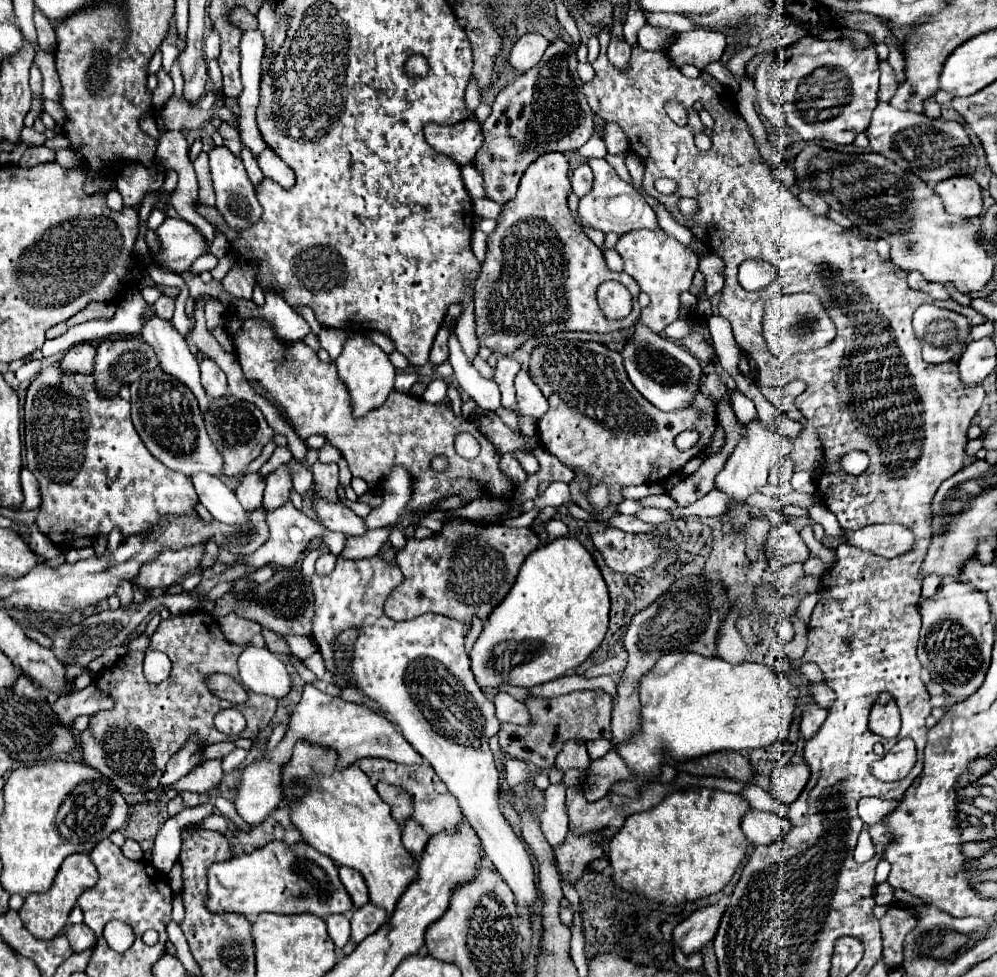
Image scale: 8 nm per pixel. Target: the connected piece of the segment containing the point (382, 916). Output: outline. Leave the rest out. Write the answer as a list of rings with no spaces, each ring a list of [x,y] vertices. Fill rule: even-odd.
[[[367,902],[365,906],[357,908],[353,918],[351,918],[351,940],[355,944],[359,944],[361,940],[365,940],[369,934],[373,934],[379,926],[383,926],[383,922],[387,922],[387,912],[371,902]]]

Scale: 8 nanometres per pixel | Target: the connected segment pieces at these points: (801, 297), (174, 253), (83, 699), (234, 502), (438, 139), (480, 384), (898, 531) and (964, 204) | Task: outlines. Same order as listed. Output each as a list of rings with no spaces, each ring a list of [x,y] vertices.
[[[783,294],[765,300],[763,336],[777,358],[789,358],[797,352],[817,350],[835,338],[835,326],[815,294]]]
[[[165,218],[157,228],[161,240],[159,264],[169,272],[187,270],[199,256],[209,252],[209,242],[203,234],[183,218]]]
[[[91,684],[85,690],[75,690],[67,696],[61,696],[51,708],[55,708],[55,714],[57,714],[59,722],[63,726],[71,728],[73,720],[77,716],[83,716],[83,714],[93,716],[93,714],[97,714],[101,710],[107,710],[111,706],[113,706],[111,698],[103,692],[99,692],[95,684]]]
[[[193,474],[191,482],[199,496],[199,502],[211,512],[211,516],[229,526],[247,526],[249,514],[239,504],[237,496],[217,478],[211,474]]]
[[[473,118],[473,120],[457,122],[453,126],[427,124],[425,140],[439,154],[451,156],[459,166],[465,166],[467,162],[473,160],[475,152],[483,142],[483,136],[481,136],[481,126]]]
[[[447,316],[445,324],[451,328],[451,338],[449,338],[449,362],[455,370],[455,378],[459,382],[459,386],[463,388],[463,392],[473,398],[477,402],[479,408],[485,410],[497,410],[501,406],[501,392],[499,386],[493,380],[485,380],[475,368],[473,364],[467,362],[465,354],[461,352],[461,346],[453,334],[453,318]]]
[[[875,524],[859,530],[843,530],[843,540],[849,546],[885,558],[899,556],[913,546],[913,534],[901,524]]]
[[[947,178],[935,186],[935,194],[939,194],[945,210],[955,216],[979,216],[981,208],[981,188],[973,178]]]

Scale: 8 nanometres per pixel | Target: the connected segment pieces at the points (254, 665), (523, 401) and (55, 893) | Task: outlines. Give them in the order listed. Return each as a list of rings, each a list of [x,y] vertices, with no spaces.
[[[245,644],[239,656],[239,674],[243,684],[257,694],[281,698],[291,690],[287,666],[267,648]]]
[[[521,370],[515,376],[515,390],[517,390],[517,412],[521,416],[531,416],[531,418],[541,418],[549,404],[541,390],[535,386],[535,382],[529,378],[527,370]]]
[[[71,854],[71,856],[67,856],[63,860],[59,872],[57,872],[57,878],[53,880],[53,886],[47,892],[43,892],[43,894],[29,894],[25,898],[25,904],[19,910],[19,916],[21,916],[23,924],[25,924],[25,928],[35,938],[41,938],[41,940],[49,940],[49,938],[57,936],[65,928],[65,924],[69,920],[69,912],[77,904],[77,898],[87,888],[95,886],[97,880],[99,880],[99,874],[97,874],[97,868],[91,862],[89,854]]]

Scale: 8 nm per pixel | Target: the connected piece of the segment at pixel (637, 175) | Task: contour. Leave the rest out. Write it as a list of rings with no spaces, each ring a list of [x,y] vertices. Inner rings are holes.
[[[629,152],[629,156],[625,158],[625,166],[627,166],[627,170],[629,170],[629,174],[631,174],[631,178],[633,178],[633,186],[637,188],[637,190],[641,190],[641,178],[643,178],[643,162],[633,154],[633,152]]]

